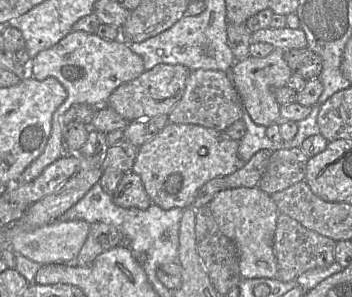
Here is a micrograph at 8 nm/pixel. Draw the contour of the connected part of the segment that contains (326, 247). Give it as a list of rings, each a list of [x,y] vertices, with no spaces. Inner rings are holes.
[[[279,213],[274,234],[273,251],[277,261],[275,279],[294,281],[304,272],[312,269],[324,269],[335,262],[336,241],[307,229],[291,217]]]

